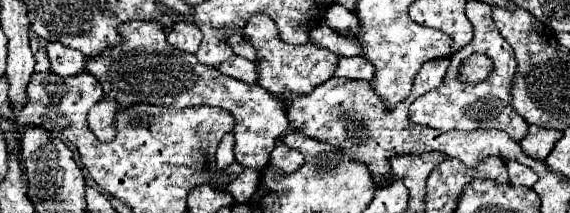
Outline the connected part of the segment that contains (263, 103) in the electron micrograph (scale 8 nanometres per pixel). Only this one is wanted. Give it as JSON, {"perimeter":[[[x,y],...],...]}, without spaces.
{"perimeter":[[[125,22],[125,26],[121,26],[121,36],[125,38],[125,42],[121,46],[109,48],[109,50],[105,50],[105,54],[87,60],[87,72],[91,72],[103,84],[103,90],[105,90],[105,100],[99,102],[97,106],[93,106],[87,116],[91,130],[99,140],[113,138],[115,110],[121,106],[137,104],[137,102],[151,102],[151,104],[159,104],[159,106],[167,106],[167,108],[187,108],[187,106],[207,104],[207,106],[217,106],[217,108],[229,110],[237,122],[235,130],[233,130],[233,134],[235,134],[235,160],[241,162],[243,166],[253,168],[253,170],[261,170],[267,164],[277,136],[299,132],[299,130],[291,130],[291,126],[289,126],[287,102],[283,98],[277,98],[275,94],[267,92],[261,86],[249,86],[245,82],[237,82],[237,80],[221,74],[219,70],[213,70],[209,66],[201,66],[193,54],[185,54],[185,52],[169,46],[169,42],[165,40],[165,34],[163,34],[161,26],[157,26],[157,22]]]}

